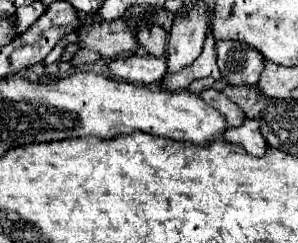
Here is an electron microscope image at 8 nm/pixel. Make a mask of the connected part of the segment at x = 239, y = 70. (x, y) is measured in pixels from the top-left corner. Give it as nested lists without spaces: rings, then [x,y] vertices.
[[[216,42],[218,68],[230,86],[252,86],[258,82],[264,58],[246,44]]]

